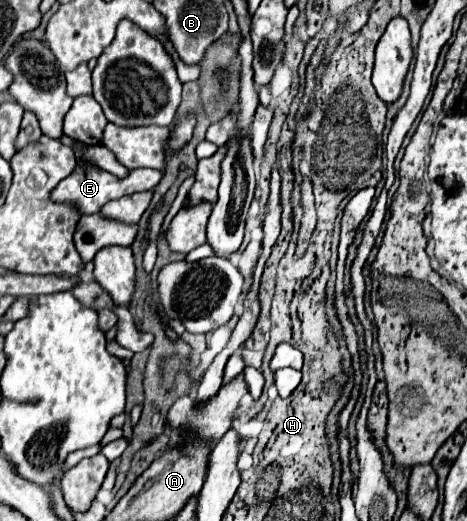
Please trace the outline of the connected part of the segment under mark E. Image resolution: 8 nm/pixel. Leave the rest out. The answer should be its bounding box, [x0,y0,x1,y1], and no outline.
[52,162,162,214]

